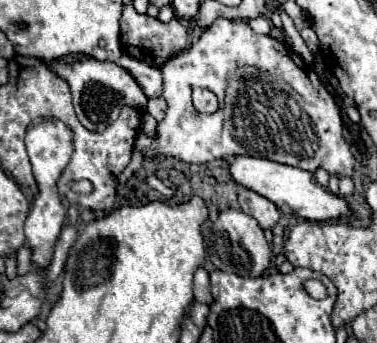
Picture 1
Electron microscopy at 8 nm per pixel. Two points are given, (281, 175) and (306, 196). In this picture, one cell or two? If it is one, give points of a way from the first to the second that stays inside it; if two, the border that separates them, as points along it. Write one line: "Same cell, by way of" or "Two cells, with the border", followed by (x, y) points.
Same cell, by way of (292, 189)

